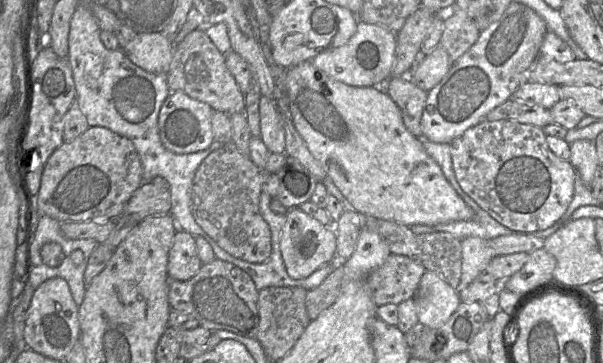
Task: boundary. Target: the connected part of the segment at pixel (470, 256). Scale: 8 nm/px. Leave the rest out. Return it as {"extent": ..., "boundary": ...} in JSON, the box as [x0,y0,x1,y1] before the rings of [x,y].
{"extent":[457,236,495,291],"boundary":[[[475,236],[461,240],[462,272],[457,291],[467,287],[477,276],[485,272],[488,263],[495,257],[488,240]]]}

